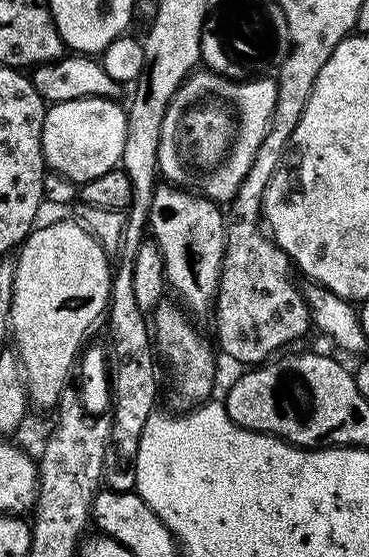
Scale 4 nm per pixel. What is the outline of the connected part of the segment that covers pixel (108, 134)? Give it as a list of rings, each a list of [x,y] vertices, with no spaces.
[[[89,96],[51,105],[41,132],[47,167],[77,184],[113,171],[120,163],[127,134],[126,111],[111,97]]]

